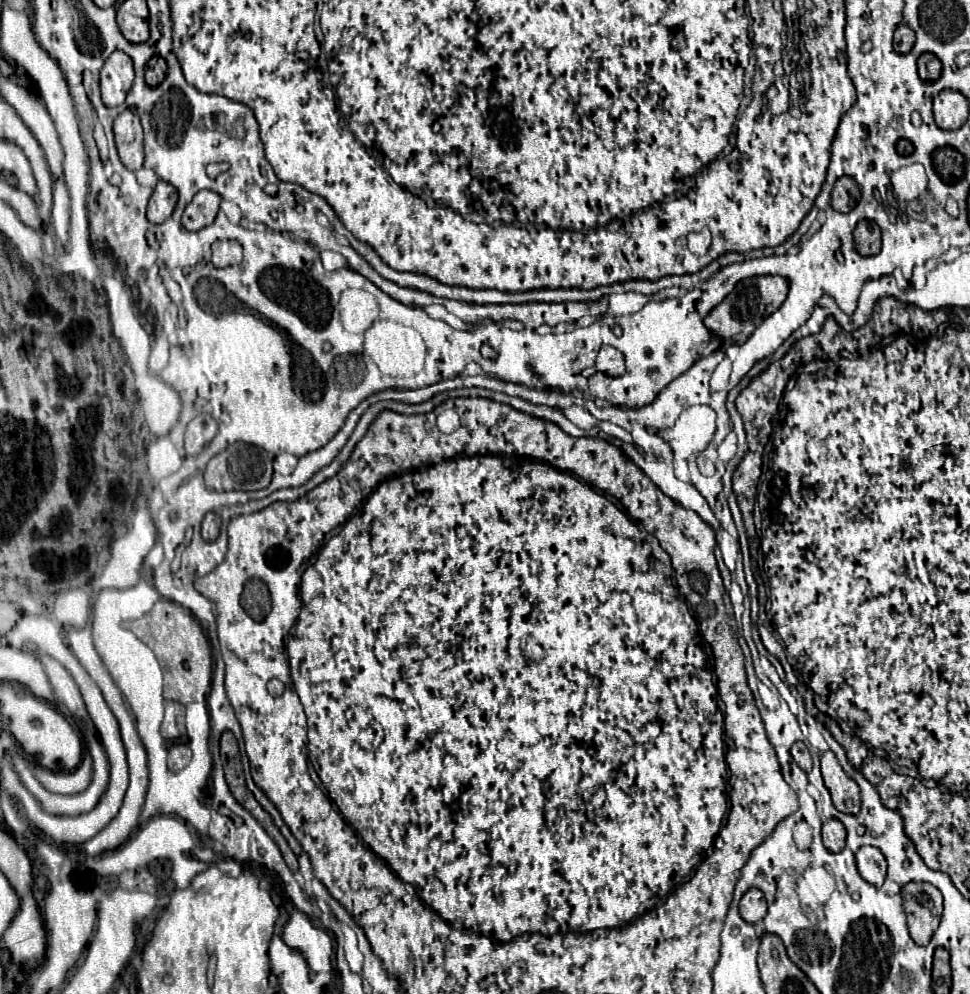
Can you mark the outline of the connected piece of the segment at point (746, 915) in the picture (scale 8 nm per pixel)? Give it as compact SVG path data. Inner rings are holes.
M755 888L747 890L739 902L739 914L749 924L757 924L759 920L763 920L763 916L767 914L767 902L763 892Z

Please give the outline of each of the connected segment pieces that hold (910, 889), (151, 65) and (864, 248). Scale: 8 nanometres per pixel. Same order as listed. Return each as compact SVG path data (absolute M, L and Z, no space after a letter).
M909 882L901 890L901 896L911 938L915 940L917 946L929 944L943 912L941 892L925 882Z
M153 56L145 66L145 82L147 82L147 86L157 88L165 80L165 72L167 72L167 62L161 56Z
M861 220L855 226L855 248L861 256L873 256L881 250L881 230L871 220Z

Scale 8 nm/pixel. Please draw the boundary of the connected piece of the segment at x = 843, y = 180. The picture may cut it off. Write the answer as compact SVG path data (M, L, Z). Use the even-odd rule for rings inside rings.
M841 176L831 192L831 206L837 212L849 212L857 202L861 200L861 192L859 186L853 178L849 176Z

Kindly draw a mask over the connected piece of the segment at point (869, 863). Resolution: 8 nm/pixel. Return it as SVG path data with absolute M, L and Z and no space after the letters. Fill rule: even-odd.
M861 846L855 852L855 862L857 862L857 870L863 880L867 880L869 884L873 884L877 888L883 884L883 880L887 876L887 862L879 848Z

